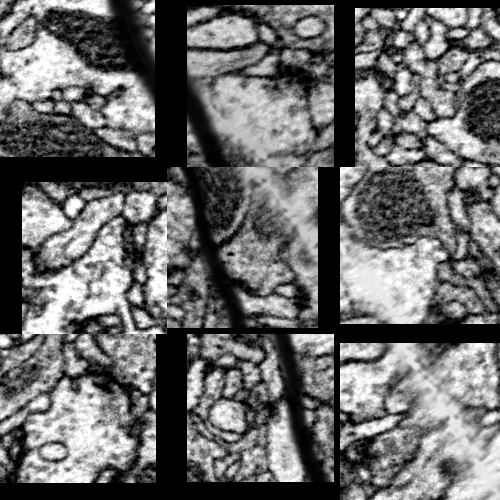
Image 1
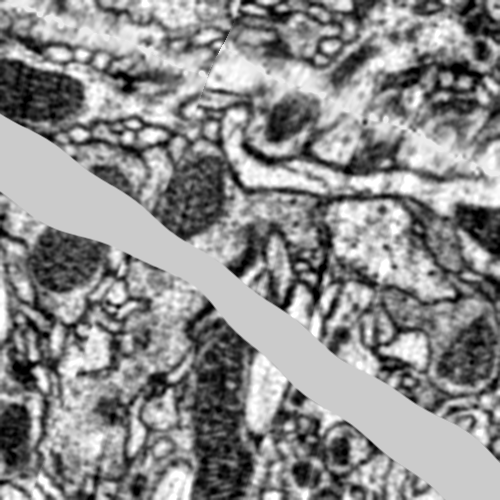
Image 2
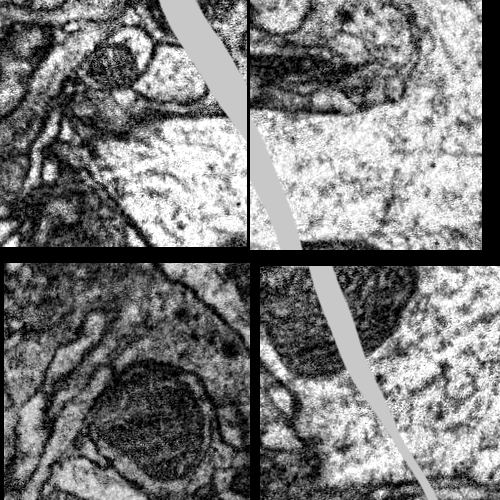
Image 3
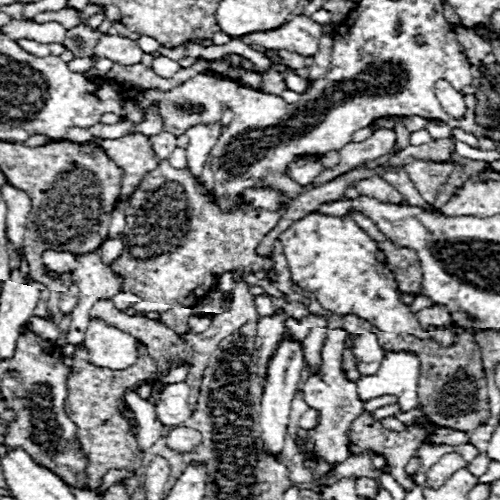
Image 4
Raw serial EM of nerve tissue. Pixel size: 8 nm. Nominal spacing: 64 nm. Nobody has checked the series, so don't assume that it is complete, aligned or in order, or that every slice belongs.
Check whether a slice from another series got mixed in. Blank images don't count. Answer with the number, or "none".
3

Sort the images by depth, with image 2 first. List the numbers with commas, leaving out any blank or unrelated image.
2, 4, 1

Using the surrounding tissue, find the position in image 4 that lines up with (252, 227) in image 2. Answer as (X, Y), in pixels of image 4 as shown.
(216, 248)

